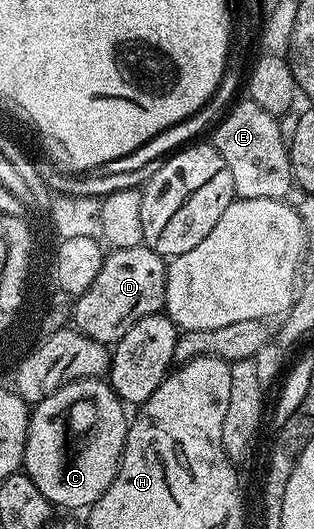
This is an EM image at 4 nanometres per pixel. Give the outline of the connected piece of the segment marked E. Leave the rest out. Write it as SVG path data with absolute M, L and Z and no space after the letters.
M251 101L237 102L224 120L216 124L214 145L230 169L230 178L239 198L287 200L288 194L294 191L288 143L282 132L277 116L266 113L266 109Z

